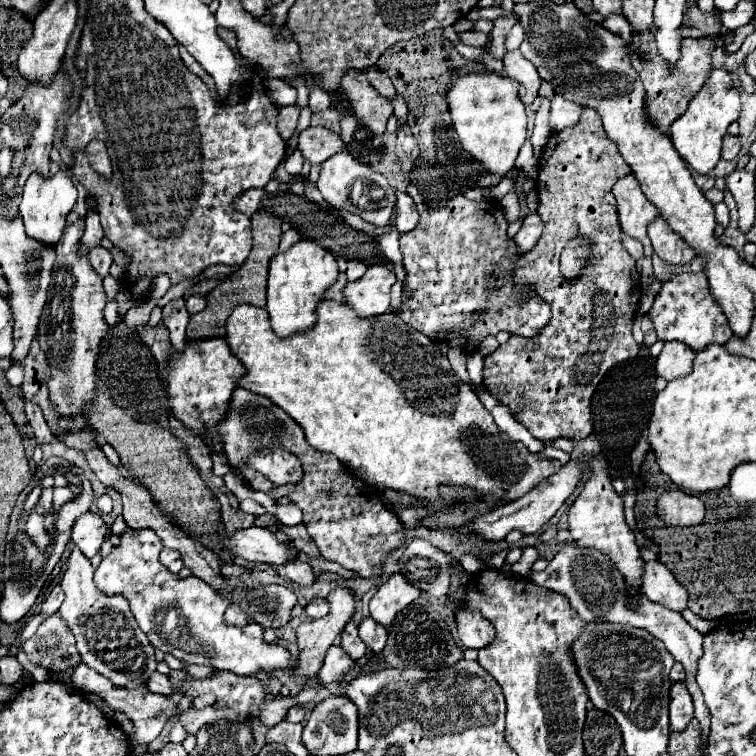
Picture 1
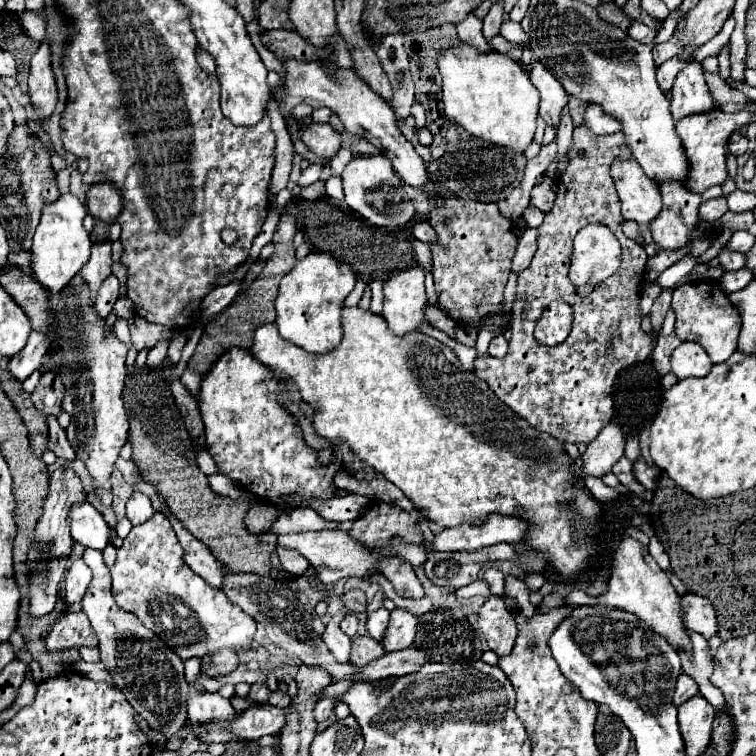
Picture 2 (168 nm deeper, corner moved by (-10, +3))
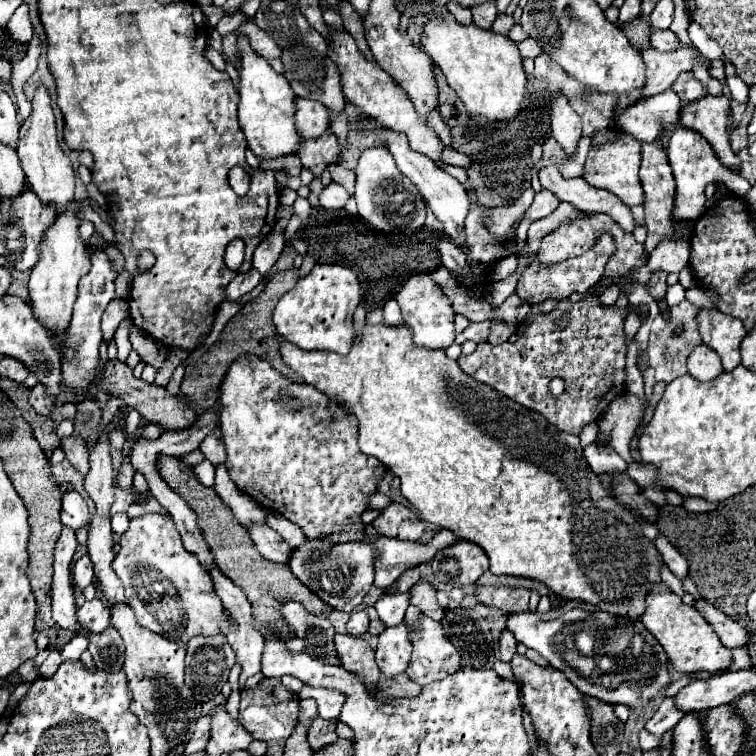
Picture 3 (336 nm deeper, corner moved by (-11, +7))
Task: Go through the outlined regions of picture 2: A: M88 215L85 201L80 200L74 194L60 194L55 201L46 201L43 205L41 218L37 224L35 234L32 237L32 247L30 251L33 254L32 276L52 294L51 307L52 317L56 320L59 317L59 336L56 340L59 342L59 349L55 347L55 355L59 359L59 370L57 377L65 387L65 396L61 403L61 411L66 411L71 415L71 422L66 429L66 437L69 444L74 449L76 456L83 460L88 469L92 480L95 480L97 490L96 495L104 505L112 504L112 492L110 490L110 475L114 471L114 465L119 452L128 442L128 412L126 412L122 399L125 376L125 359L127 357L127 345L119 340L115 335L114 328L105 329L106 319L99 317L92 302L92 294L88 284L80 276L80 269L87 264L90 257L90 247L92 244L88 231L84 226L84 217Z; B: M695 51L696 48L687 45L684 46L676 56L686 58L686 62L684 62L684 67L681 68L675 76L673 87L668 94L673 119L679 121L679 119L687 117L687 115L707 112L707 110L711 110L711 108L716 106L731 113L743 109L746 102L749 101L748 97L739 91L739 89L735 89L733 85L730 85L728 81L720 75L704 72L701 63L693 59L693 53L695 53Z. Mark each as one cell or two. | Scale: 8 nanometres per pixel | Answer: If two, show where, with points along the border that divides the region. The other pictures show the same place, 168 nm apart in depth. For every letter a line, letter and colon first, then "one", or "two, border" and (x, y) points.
A: two, border (79, 272), (60, 291), (53, 295)
B: two, border (704, 72), (703, 77), (715, 106)

